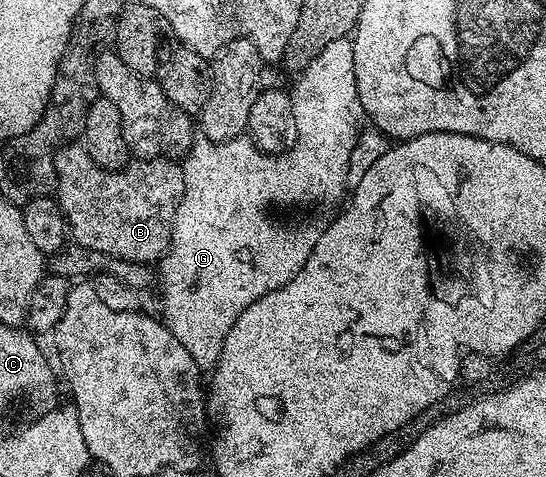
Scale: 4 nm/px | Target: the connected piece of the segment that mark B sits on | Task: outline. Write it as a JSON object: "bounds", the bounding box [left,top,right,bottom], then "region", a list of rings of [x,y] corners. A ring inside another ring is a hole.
{"bounds":[55,143,185,265],"region":[[[75,143],[64,144],[55,154],[55,189],[57,190],[57,200],[61,207],[61,211],[63,212],[63,217],[67,220],[70,240],[81,247],[89,247],[93,251],[101,251],[105,255],[116,257],[117,259],[136,261],[142,265],[158,262],[163,254],[170,250],[171,224],[175,218],[175,212],[179,206],[179,201],[183,198],[183,192],[185,191],[185,179],[183,178],[182,164],[176,163],[171,159],[164,159],[160,156],[150,159],[135,159],[132,160],[133,163],[131,166],[128,164],[126,167],[120,168],[118,171],[112,171],[110,169],[102,169],[102,167],[100,167],[99,164],[97,164],[92,157],[87,154],[86,148],[84,148],[82,144],[71,144]]]}

